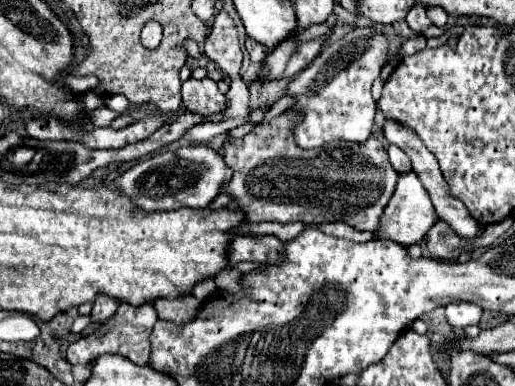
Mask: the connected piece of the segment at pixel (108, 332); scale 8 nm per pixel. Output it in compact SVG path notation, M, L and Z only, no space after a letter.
M121 303L119 305L119 311L113 319L109 319L107 323L101 325L101 329L97 329L93 335L89 337L83 337L75 343L69 345L67 349L67 361L71 365L77 365L77 363L93 363L99 355L103 353L113 353L113 355L121 355L121 357L127 357L139 365L149 365L149 355L151 355L151 343L149 343L149 335L151 335L151 329L157 321L157 311L155 311L155 305L153 303L145 303L141 307L133 307L133 305L127 305L127 303Z

